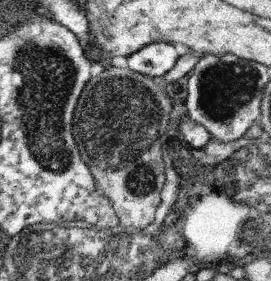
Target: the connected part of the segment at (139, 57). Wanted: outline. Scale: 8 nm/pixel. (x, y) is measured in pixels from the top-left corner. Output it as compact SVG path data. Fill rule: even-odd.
M152 42L126 57L127 68L141 76L157 78L173 68L177 52L171 44Z

